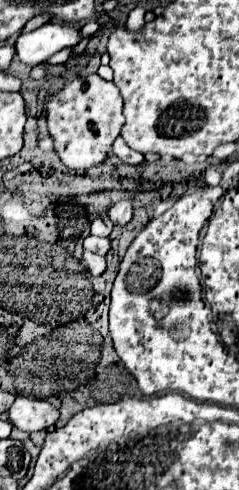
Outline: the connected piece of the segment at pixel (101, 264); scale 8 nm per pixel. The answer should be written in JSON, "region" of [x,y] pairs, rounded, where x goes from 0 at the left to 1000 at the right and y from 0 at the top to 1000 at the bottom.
{"region":[[[356,514],[356,518],[347,518],[347,531],[364,535],[372,555],[381,555],[389,563],[423,563],[423,559],[439,555],[439,527],[431,527],[431,522],[406,522],[406,518],[389,518],[389,514]]]}

